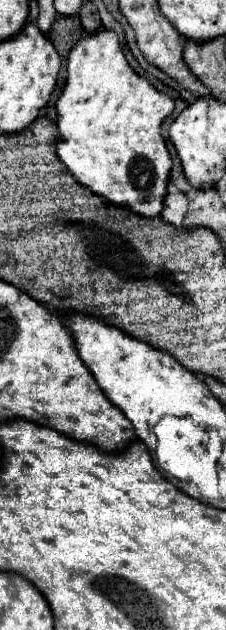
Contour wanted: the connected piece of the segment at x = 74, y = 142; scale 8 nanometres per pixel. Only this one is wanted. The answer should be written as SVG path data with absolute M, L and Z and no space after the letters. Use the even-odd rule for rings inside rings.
M113 30L85 34L69 52L67 84L57 102L57 154L73 178L93 194L107 198L115 206L125 206L139 216L155 218L163 210L171 170L171 154L167 154L167 144L161 136L161 124L167 116L171 116L173 110L175 102L167 94L155 90L145 78L133 72Z

